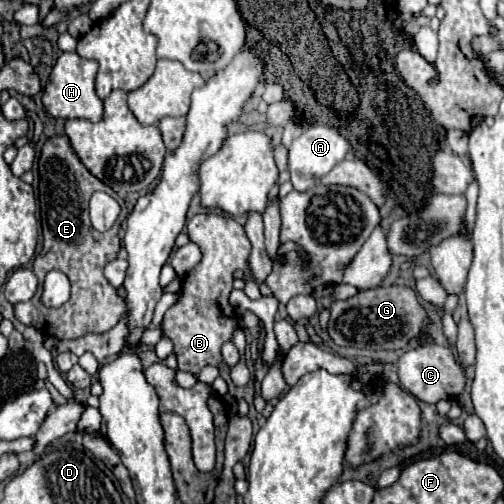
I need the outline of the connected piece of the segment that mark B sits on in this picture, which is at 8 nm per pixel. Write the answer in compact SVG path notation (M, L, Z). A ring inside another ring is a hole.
M200 212L196 214L190 222L188 222L188 236L194 244L200 246L202 250L202 260L200 264L184 278L182 282L182 290L178 292L178 300L176 304L172 304L162 320L162 334L166 338L170 338L174 342L174 354L178 358L178 370L182 372L190 372L198 378L200 370L206 364L212 366L220 366L222 362L222 344L230 342L234 332L240 328L238 324L238 316L234 312L234 308L228 302L228 296L232 292L232 282L234 282L234 272L242 270L244 278L252 278L248 276L248 252L250 252L250 240L246 238L242 224L236 222L232 216L224 216L224 214L216 214L216 212Z

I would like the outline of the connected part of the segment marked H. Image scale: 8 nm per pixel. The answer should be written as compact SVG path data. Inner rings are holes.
M64 52L56 60L46 88L42 96L42 104L52 118L84 118L90 122L98 122L102 118L102 100L94 92L94 78L98 72L98 64L94 60L84 60L76 52Z

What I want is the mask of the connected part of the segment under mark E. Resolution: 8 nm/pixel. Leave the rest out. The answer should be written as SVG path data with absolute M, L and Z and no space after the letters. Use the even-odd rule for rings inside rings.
M54 136L46 140L42 148L42 156L38 160L40 170L40 216L42 216L42 234L44 234L44 248L34 260L34 274L40 282L36 294L28 302L14 304L16 318L26 324L34 326L44 336L56 336L60 340L64 338L80 338L86 332L108 332L112 326L118 324L118 320L126 314L124 298L118 296L116 288L104 278L104 266L110 260L116 260L120 252L120 224L122 218L114 224L112 230L100 234L92 228L90 216L88 216L88 200L92 192L102 190L108 192L112 198L116 198L122 206L122 212L126 212L124 200L106 184L102 184L98 178L94 178L84 164L78 160L78 156L72 152L66 136ZM60 270L70 278L72 284L72 296L70 302L60 308L46 308L40 304L42 296L42 282L46 272Z

